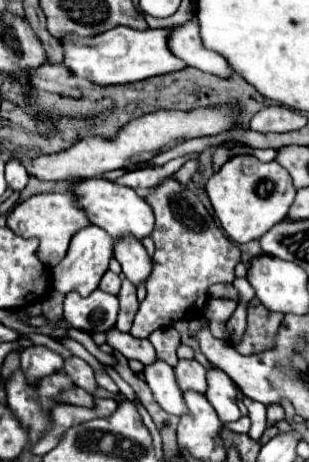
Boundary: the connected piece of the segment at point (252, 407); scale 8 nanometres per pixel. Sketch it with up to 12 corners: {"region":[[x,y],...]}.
{"region":[[242,396],[252,420],[248,436],[260,440],[266,428],[266,406]]}

